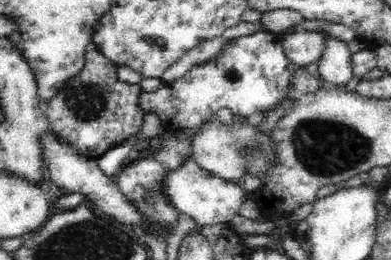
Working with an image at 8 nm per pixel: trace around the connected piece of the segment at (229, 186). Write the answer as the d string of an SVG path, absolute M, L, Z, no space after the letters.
M195 160L187 161L181 169L170 174L165 193L179 212L191 216L199 226L229 222L239 213L241 205L250 195L243 189L241 182L215 177L201 168Z

